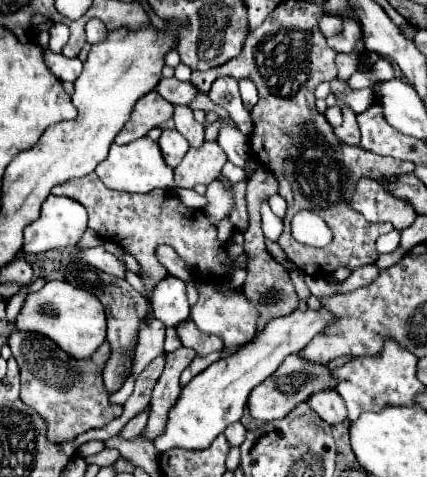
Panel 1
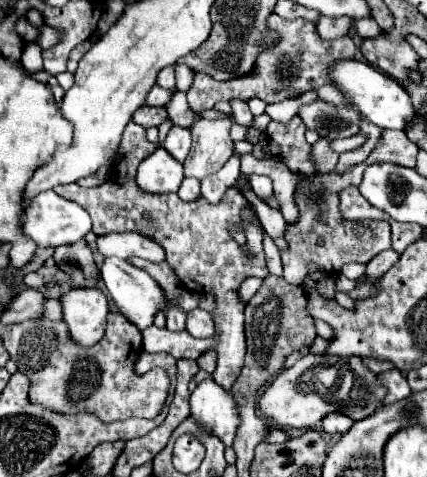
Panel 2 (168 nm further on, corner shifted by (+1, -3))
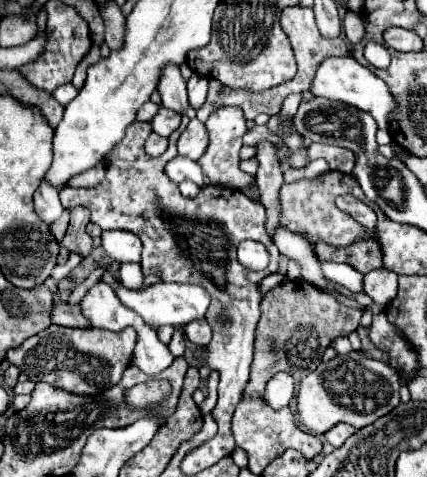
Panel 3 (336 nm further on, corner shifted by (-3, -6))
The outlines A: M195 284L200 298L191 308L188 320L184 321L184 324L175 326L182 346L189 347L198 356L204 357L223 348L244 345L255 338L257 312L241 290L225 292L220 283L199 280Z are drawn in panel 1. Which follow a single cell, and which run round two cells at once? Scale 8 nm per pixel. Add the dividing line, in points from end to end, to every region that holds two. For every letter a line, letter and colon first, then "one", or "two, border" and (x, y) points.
A: two, border (189, 317), (202, 331), (219, 335), (223, 340), (224, 347)

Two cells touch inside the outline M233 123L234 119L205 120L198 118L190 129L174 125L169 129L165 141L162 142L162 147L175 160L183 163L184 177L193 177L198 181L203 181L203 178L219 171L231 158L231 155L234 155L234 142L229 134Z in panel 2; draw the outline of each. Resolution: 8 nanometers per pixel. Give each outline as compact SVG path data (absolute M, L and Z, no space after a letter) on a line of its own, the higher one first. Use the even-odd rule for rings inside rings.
M234 119L196 120L191 126L192 147L183 163L184 177L198 181L220 170L234 155L230 128Z
M177 125L172 126L162 142L162 147L167 150L178 162L183 162L192 147L191 131L187 128L180 128Z

